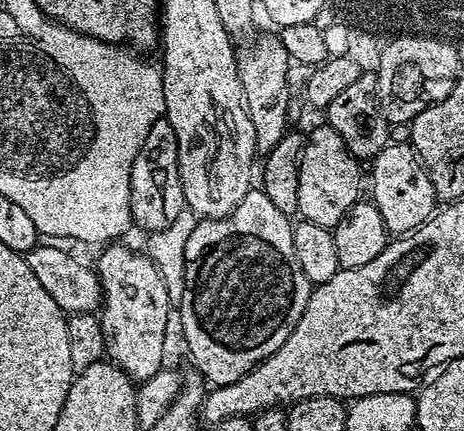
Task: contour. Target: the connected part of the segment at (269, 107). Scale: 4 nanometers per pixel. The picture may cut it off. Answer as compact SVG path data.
M275 34L262 35L251 45L239 48L236 64L238 65L238 77L242 81L242 93L246 93L250 122L254 125L256 150L261 156L265 156L274 149L274 145L278 145L278 141L282 141L282 137L290 130L288 102L291 101L292 95L288 92L290 60L286 49Z

